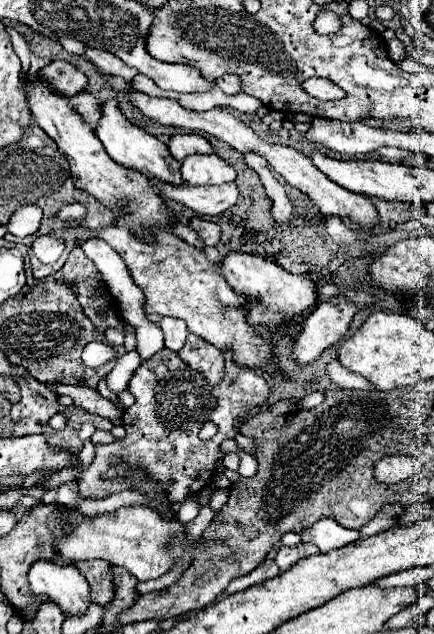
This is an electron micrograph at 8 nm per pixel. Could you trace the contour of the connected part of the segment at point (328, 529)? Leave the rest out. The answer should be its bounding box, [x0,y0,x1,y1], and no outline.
[301,518,361,552]

